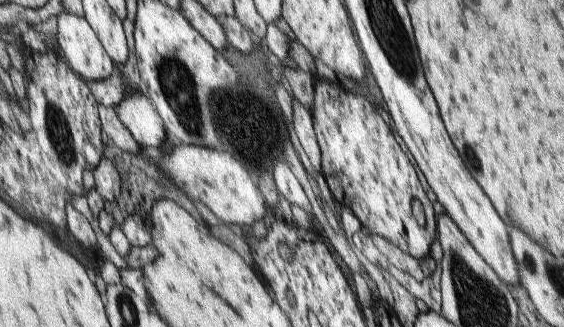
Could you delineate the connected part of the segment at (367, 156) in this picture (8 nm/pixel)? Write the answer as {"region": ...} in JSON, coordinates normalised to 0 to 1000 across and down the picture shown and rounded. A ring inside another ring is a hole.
{"region":[[[560,239],[555,245],[557,294],[555,321],[548,343],[553,358],[553,385],[567,456],[567,529],[576,541],[594,615],[608,633],[617,633],[622,651],[635,670],[654,709],[654,719],[672,719],[704,752],[709,774],[722,774],[736,792],[752,792],[761,774],[761,749],[771,731],[771,657],[764,639],[764,621],[754,596],[754,584],[743,566],[743,547],[736,535],[732,505],[718,480],[718,468],[700,443],[700,425],[690,401],[690,388],[679,376],[679,364],[668,352],[668,339],[658,327],[658,315],[644,297],[622,291],[589,257],[583,245]],[[739,609],[750,627],[757,688],[746,700],[739,676],[729,657],[729,615]]]}

